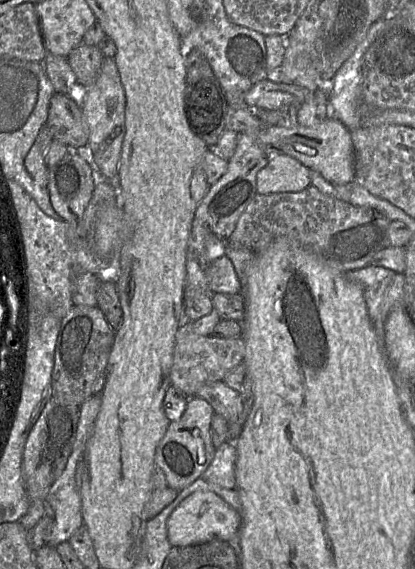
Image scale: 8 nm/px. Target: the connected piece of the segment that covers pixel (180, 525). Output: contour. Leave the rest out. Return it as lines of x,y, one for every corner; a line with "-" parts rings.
196,491
186,497
167,521
168,540
172,547
186,547
212,540
228,541
239,534
242,518
219,495
211,491

